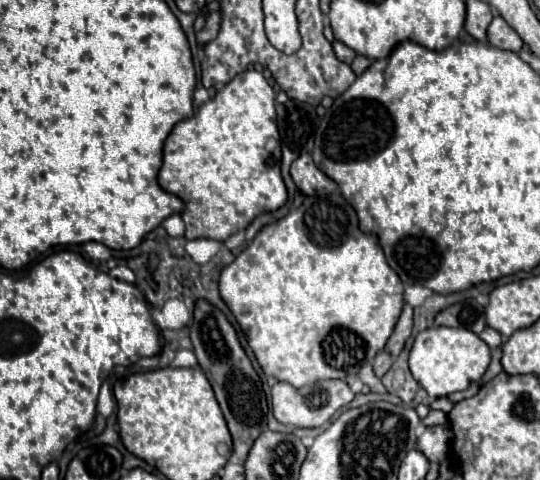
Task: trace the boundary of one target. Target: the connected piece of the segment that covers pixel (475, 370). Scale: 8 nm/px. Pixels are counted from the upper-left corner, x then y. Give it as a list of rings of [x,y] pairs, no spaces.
[[[446,326],[426,328],[424,332],[420,332],[416,336],[414,346],[410,350],[410,372],[412,372],[414,380],[428,392],[430,398],[440,398],[440,396],[448,396],[456,390],[466,390],[472,382],[478,382],[482,378],[488,364],[490,364],[488,344],[484,340],[480,340],[474,332],[462,330],[462,328],[446,328]]]

